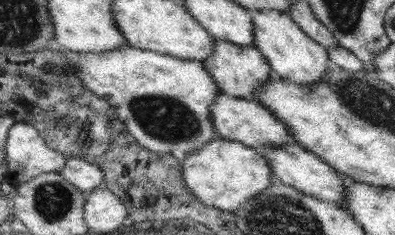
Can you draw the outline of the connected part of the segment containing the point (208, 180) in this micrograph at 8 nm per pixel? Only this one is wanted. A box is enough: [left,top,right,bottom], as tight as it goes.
[181,137,278,211]

